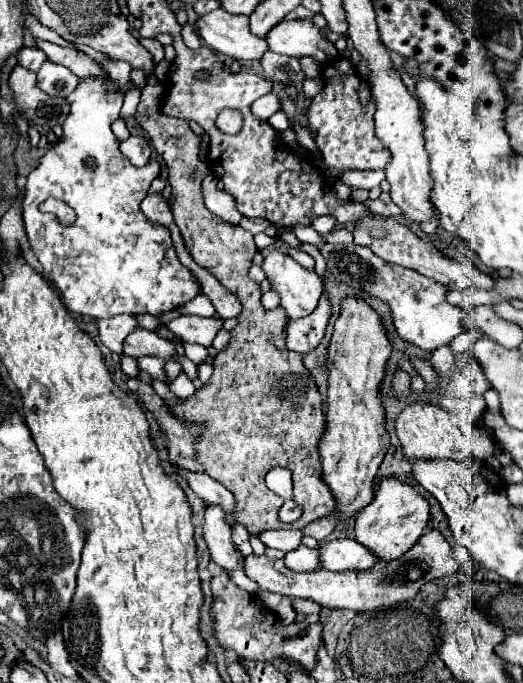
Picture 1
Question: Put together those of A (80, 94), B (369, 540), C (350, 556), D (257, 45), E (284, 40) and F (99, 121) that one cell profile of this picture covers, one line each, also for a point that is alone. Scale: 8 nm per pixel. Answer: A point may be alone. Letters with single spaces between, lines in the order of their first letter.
A F
B
C
D
E

